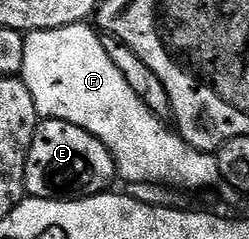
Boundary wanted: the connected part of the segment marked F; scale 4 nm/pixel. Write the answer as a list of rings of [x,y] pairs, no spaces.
[[[89,22],[77,23],[64,25],[62,29],[32,31],[25,36],[24,65],[20,78],[24,85],[28,85],[28,93],[32,93],[39,120],[68,121],[92,133],[92,137],[99,139],[108,153],[112,153],[117,174],[121,178],[123,175],[126,183],[157,183],[160,187],[181,189],[183,192],[219,186],[222,174],[217,154],[188,145],[188,141],[184,141],[177,130],[170,128],[169,131],[167,124],[150,112],[148,104],[136,97],[132,85],[124,81],[124,73],[120,73],[120,69],[112,65],[112,57],[108,57],[102,44],[102,35],[90,26]]]

